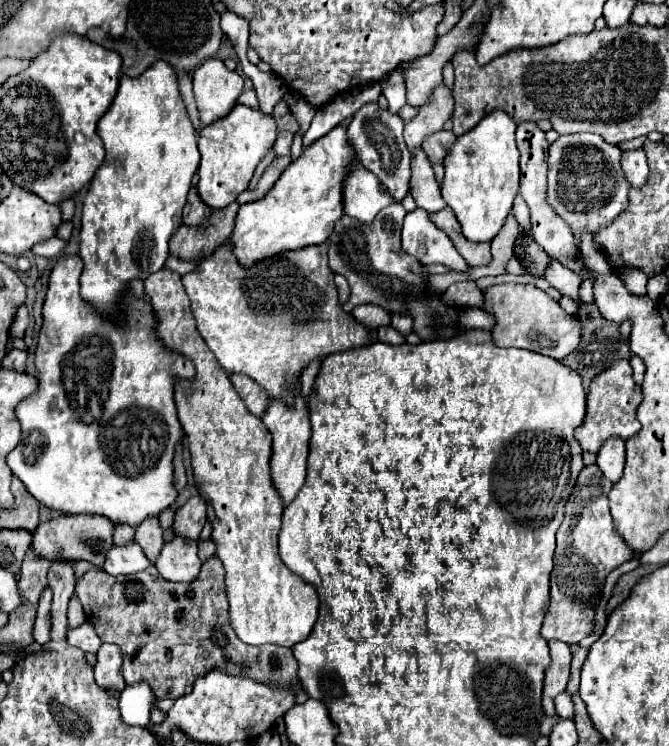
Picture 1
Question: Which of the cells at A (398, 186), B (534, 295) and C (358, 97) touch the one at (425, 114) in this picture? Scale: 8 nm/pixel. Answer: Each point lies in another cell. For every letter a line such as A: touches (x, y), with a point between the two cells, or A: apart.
A: touches (404, 138)
B: apart
C: apart

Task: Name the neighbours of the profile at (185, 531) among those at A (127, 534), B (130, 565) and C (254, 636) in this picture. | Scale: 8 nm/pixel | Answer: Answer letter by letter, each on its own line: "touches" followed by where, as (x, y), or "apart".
A: apart
B: apart
C: touches (205, 505)

